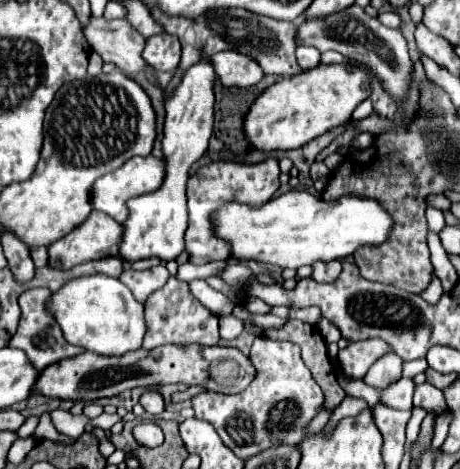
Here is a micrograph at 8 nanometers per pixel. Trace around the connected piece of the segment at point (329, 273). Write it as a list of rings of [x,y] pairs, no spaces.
[[[333,261],[329,265],[325,263],[313,265],[313,279],[319,283],[331,283],[339,277],[339,273],[341,273],[341,261]]]

